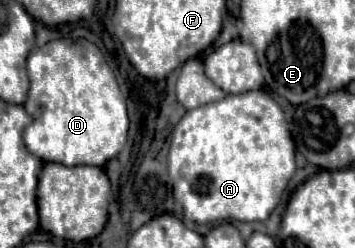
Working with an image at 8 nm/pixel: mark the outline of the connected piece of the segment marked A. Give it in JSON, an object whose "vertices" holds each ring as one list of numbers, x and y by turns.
{"vertices":[[247,91,187,111,173,129,167,165,173,197,183,203,185,219,195,223,219,219,265,221,295,173,295,143,279,103,265,91]]}

